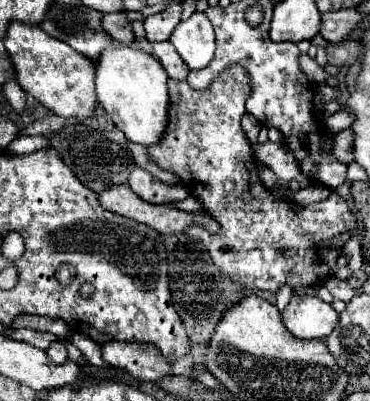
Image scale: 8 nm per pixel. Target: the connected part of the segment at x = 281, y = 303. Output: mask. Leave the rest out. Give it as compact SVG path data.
M283 285L283 287L279 289L276 295L276 306L280 312L283 312L289 304L292 295L293 291L288 285Z

